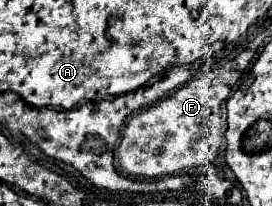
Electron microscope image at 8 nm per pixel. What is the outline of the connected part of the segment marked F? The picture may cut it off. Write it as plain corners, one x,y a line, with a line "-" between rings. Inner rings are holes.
228,61
220,69
190,79
190,83
156,105
134,113
118,145
122,171
136,177
164,177
214,161
224,135
220,109
238,79
240,71
234,67
234,61

